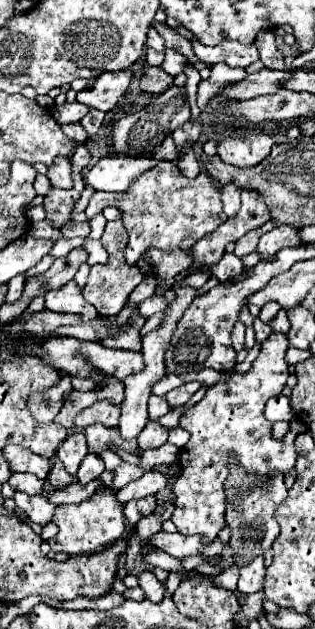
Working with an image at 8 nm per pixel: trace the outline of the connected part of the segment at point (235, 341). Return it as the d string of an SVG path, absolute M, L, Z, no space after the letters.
M238 321L236 325L234 325L234 329L232 329L232 347L236 349L236 351L242 351L244 349L244 323L242 321Z

